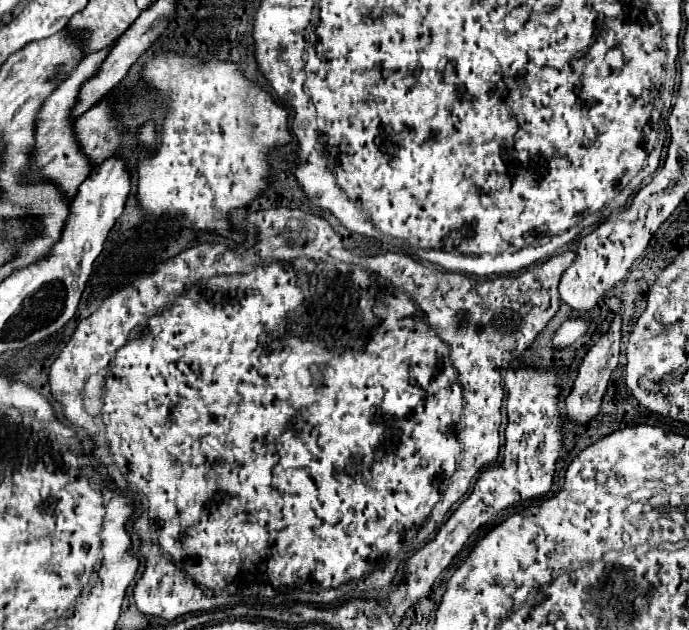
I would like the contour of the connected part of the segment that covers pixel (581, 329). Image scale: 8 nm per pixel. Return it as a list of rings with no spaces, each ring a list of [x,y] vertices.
[[[568,318],[558,330],[556,330],[556,336],[554,336],[554,348],[562,350],[570,344],[574,344],[578,338],[582,338],[588,330],[588,322],[584,318]]]

